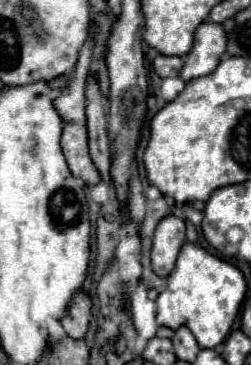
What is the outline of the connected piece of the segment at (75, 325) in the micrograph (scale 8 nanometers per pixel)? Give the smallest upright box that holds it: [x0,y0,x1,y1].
[62,291,92,337]

